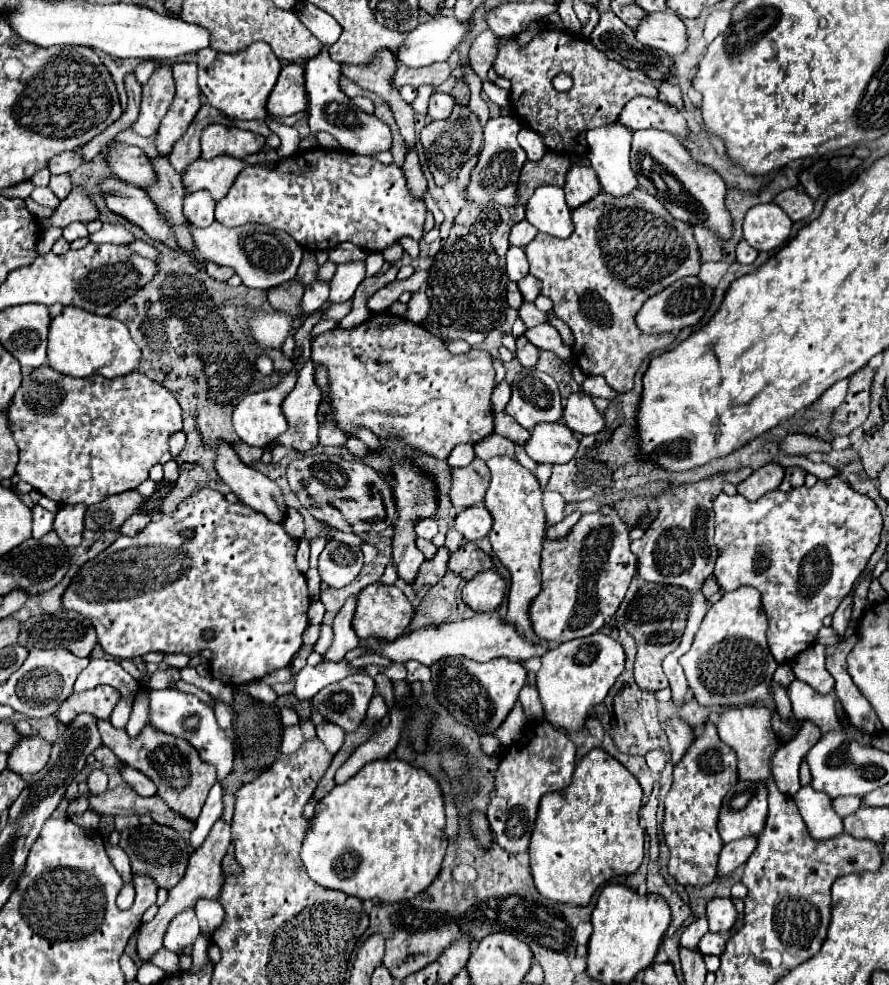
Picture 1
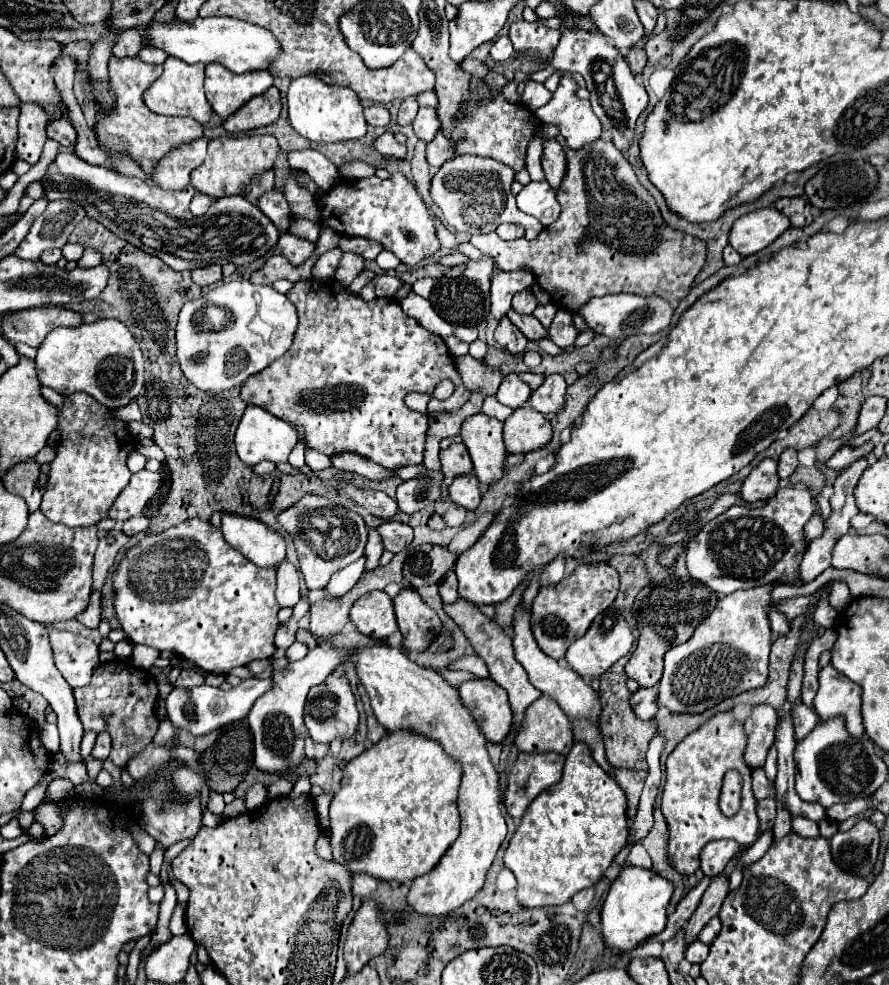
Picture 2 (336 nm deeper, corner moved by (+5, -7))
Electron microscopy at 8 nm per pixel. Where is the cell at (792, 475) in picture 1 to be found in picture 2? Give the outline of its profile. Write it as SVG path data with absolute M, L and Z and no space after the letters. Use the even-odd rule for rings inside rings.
M794 448L784 450L784 452L780 454L780 458L778 458L778 476L780 476L782 480L788 480L790 474L796 470L796 466L798 466L796 450L794 450Z

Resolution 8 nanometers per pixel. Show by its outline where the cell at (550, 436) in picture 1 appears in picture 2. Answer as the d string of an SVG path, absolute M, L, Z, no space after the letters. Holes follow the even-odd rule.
M530 406L516 408L504 420L504 444L512 454L538 450L552 438L550 420Z

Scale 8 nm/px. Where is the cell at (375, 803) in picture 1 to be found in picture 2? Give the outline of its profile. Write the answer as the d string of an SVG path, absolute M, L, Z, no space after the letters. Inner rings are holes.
M388 732L344 768L342 788L330 802L330 844L334 860L350 872L368 872L378 880L406 882L428 874L460 832L458 786L462 766L448 756L442 744L418 732Z

